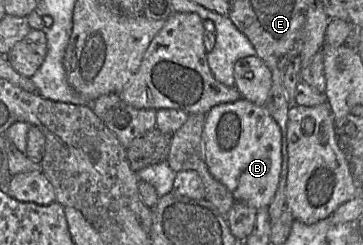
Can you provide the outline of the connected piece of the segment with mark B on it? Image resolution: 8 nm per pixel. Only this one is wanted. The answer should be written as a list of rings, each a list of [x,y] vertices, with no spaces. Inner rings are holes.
[[[242,97],[235,102],[218,104],[207,113],[202,134],[204,158],[212,176],[228,188],[235,201],[259,210],[271,203],[278,188],[282,165],[281,139],[281,128],[265,106]]]

